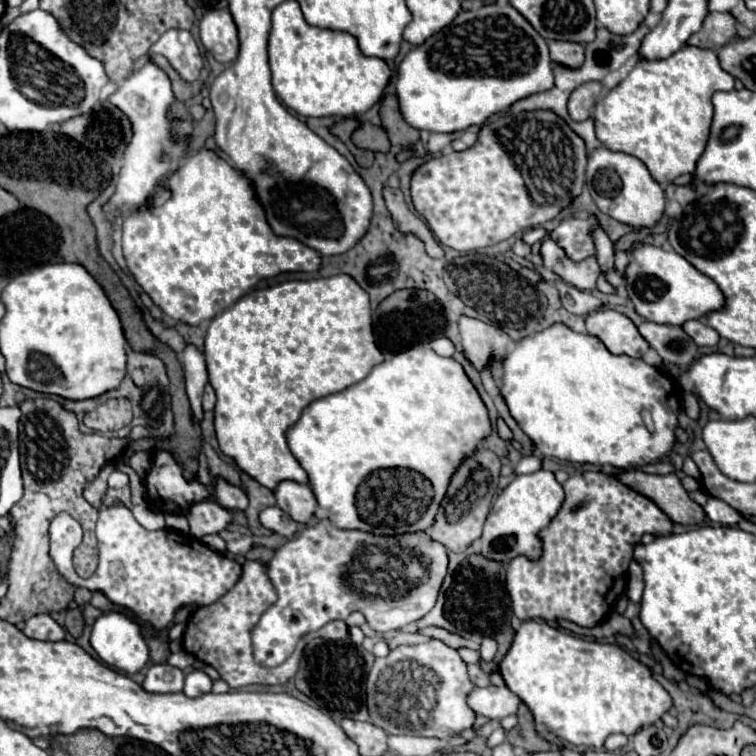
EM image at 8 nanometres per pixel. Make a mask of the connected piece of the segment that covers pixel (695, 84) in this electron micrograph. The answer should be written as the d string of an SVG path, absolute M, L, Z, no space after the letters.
M689 44L663 60L639 60L627 78L595 104L593 120L597 140L613 152L639 158L660 185L671 183L677 176L693 172L693 164L697 164L697 156L701 156L701 148L705 148L705 136L709 136L709 120L713 120L711 96L717 90L733 90L733 82L735 78L719 66L713 50Z

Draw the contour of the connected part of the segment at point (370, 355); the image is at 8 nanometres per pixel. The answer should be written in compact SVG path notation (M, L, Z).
M349 274L317 280L287 280L275 286L255 288L211 320L203 354L209 382L217 394L215 432L219 448L237 460L237 466L243 472L269 490L273 490L277 480L307 484L305 470L293 460L293 454L285 444L285 428L301 416L301 408L321 396L357 384L373 370L373 366L383 362L383 354L373 340L369 294Z

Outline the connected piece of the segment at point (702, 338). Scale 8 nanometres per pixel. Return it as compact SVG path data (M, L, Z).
M687 320L683 324L683 330L695 340L697 346L717 346L719 338L717 332L713 332L713 328L709 328L703 320Z

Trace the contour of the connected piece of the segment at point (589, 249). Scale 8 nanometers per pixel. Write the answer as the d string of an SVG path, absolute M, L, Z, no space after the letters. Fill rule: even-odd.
M593 216L585 220L567 218L551 232L551 238L567 252L571 260L583 260L595 254L595 246L591 240L591 230L595 226L597 226L597 220Z

